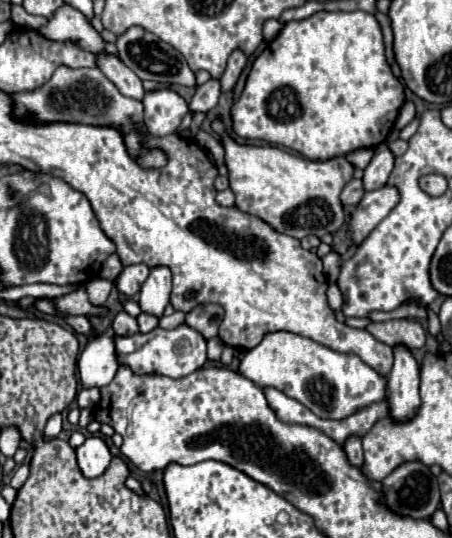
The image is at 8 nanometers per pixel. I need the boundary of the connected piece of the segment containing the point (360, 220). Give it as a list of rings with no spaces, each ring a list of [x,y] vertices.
[[[388,185],[376,189],[374,193],[366,193],[350,215],[348,231],[352,243],[354,245],[362,243],[370,235],[370,231],[382,221],[382,217],[386,217],[386,213],[394,209],[396,203],[398,203],[398,193],[394,193],[394,189],[390,189]]]

